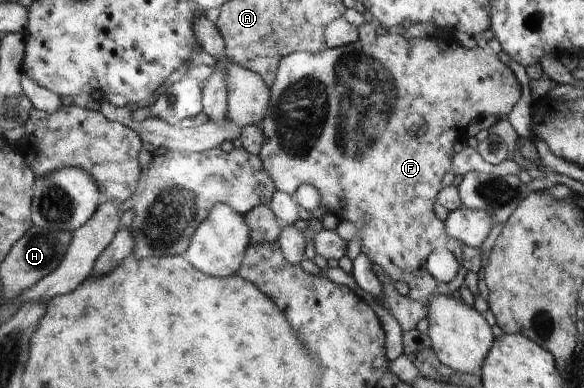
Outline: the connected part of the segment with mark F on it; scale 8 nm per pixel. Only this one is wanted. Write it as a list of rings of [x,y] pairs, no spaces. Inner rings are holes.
[[[365,22],[363,25],[358,27],[359,29],[359,36],[360,39],[356,42],[353,42],[352,44],[347,44],[338,48],[327,48],[324,52],[317,52],[317,53],[311,53],[311,52],[293,52],[289,54],[289,57],[285,56],[285,61],[281,62],[281,73],[276,73],[277,78],[277,85],[272,85],[270,87],[270,107],[266,111],[265,117],[263,118],[263,121],[260,123],[261,131],[264,135],[264,142],[260,149],[260,160],[264,164],[264,168],[268,170],[268,174],[273,177],[273,181],[276,182],[276,186],[278,190],[287,192],[289,194],[294,194],[296,192],[297,187],[301,185],[302,183],[308,183],[313,185],[313,187],[316,187],[319,190],[319,193],[321,194],[321,203],[324,208],[327,208],[330,213],[335,214],[337,217],[339,217],[341,220],[346,219],[351,221],[351,223],[354,223],[356,227],[356,237],[359,238],[359,241],[361,242],[361,254],[367,255],[369,259],[372,261],[372,263],[377,263],[377,265],[380,265],[382,267],[382,270],[386,273],[386,276],[388,277],[387,281],[383,282],[384,285],[384,295],[381,297],[382,301],[379,303],[383,303],[383,307],[385,310],[389,310],[391,312],[391,315],[395,317],[395,319],[399,322],[399,325],[401,326],[402,331],[412,330],[416,328],[417,323],[421,321],[421,319],[426,318],[428,316],[428,313],[430,311],[430,303],[433,300],[433,297],[436,297],[436,295],[443,294],[446,296],[451,296],[453,292],[458,291],[461,286],[464,285],[465,281],[465,275],[467,275],[468,269],[464,268],[464,265],[462,263],[463,254],[462,249],[464,246],[464,243],[461,243],[461,241],[454,240],[453,237],[451,237],[446,232],[446,225],[444,224],[443,220],[439,220],[438,218],[435,219],[435,213],[433,213],[433,205],[435,205],[435,197],[437,197],[437,194],[439,193],[439,190],[442,188],[441,186],[441,180],[443,179],[443,175],[449,171],[452,159],[454,156],[454,145],[455,142],[459,141],[464,136],[465,129],[467,128],[468,124],[471,123],[472,120],[478,119],[479,117],[483,115],[495,115],[499,118],[506,118],[511,111],[513,111],[513,106],[517,101],[519,101],[520,95],[521,95],[521,85],[519,84],[519,81],[517,78],[515,78],[515,74],[511,71],[511,68],[501,62],[498,58],[498,54],[494,53],[490,49],[486,48],[473,48],[473,49],[465,49],[465,47],[462,47],[459,42],[451,41],[451,43],[447,43],[447,41],[443,41],[443,39],[439,38],[435,35],[433,39],[430,38],[407,38],[404,34],[397,35],[397,32],[387,30],[387,29],[379,29],[375,23],[367,23]],[[439,247],[446,247],[453,253],[453,255],[456,257],[456,260],[460,263],[460,268],[458,269],[458,274],[455,276],[455,279],[453,281],[450,281],[449,283],[443,283],[440,281],[437,281],[426,268],[426,261],[429,255],[435,251],[435,249],[439,249]],[[398,281],[405,281],[407,285],[409,286],[409,293],[407,295],[401,295],[401,293],[397,292],[397,282]]]

